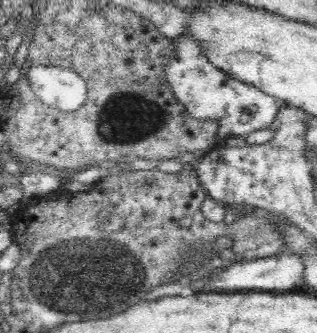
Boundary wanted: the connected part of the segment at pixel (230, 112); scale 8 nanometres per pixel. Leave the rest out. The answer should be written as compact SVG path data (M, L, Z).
M185 33L180 36L180 44L177 46L173 40L173 57L163 59L165 64L165 82L171 88L175 99L185 110L197 120L215 120L217 122L217 139L229 139L230 137L246 137L247 134L257 131L257 129L269 127L274 120L278 109L285 105L282 99L273 97L261 89L257 89L240 79L233 79L224 71L217 69L205 55L205 50L194 39L191 39Z

